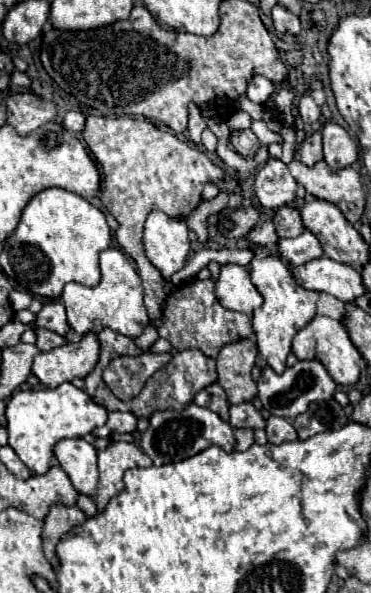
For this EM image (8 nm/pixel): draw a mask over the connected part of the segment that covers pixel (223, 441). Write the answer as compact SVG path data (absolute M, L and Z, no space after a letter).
M189 404L183 412L175 412L175 410L167 410L167 412L155 412L149 420L149 430L143 432L141 436L141 448L143 452L153 460L155 466L161 464L169 464L169 462L181 462L185 458L191 458L195 454L199 454L201 450L209 448L209 446L221 446L225 452L233 452L233 428L223 422L219 418L219 414Z

